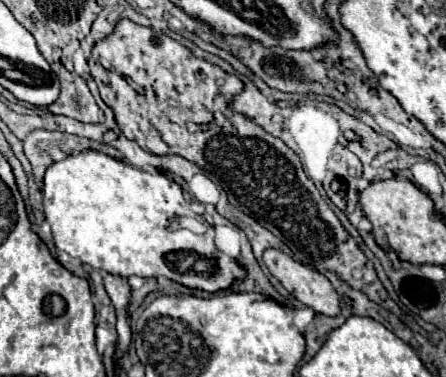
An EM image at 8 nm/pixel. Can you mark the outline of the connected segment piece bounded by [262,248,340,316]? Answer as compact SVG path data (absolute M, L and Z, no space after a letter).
M268 248L262 256L270 274L302 304L312 308L316 314L336 316L340 312L340 298L326 276L320 272L294 262L288 254Z

